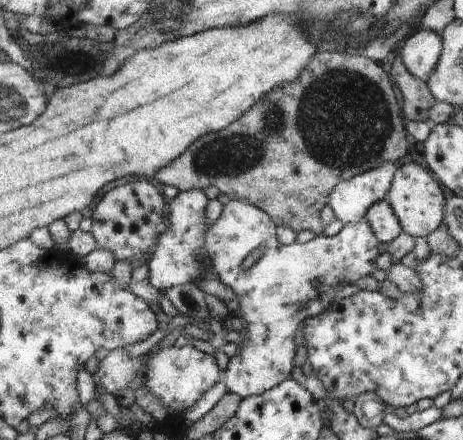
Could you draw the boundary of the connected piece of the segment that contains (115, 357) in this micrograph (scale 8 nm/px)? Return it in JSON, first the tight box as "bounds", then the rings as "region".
{"bounds":[91,348,150,399],"region":[[[120,348],[109,352],[91,378],[95,386],[118,399],[126,390],[133,392],[144,387],[147,376],[150,376],[147,374],[147,360],[140,356],[134,358]]]}

